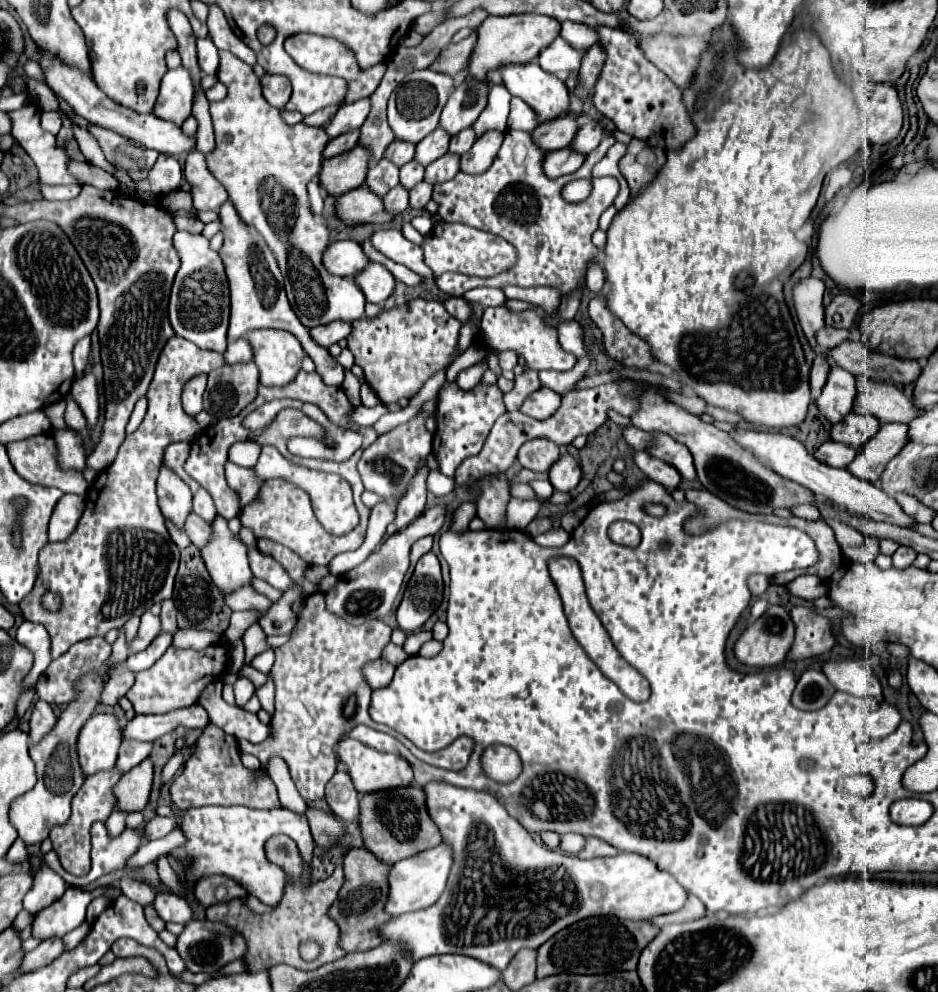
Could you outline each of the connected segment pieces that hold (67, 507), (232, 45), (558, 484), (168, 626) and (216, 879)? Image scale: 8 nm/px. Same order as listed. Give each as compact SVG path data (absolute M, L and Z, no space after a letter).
M64 494L58 500L54 514L50 518L50 530L48 530L50 542L62 542L64 538L68 538L68 534L76 528L82 510L84 510L84 498L80 498L78 494Z
M210 6L208 30L210 30L210 38L212 38L212 42L216 44L218 50L228 50L250 66L256 64L256 58L254 58L252 50L242 40L238 40L238 36L230 30L228 20L226 20L224 12L218 6Z
M562 452L560 458L550 466L548 476L556 490L568 492L580 482L580 466L572 454Z
M168 598L162 602L162 610L160 610L160 620L162 620L162 628L170 634L176 632L176 606L174 600Z
M208 876L208 878L202 878L194 886L194 898L204 908L218 904L218 902L230 902L242 896L246 896L244 888L224 876Z

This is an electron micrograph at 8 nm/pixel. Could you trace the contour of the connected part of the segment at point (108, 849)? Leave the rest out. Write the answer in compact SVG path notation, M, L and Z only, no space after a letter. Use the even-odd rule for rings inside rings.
M94 822L90 834L92 834L92 868L90 868L90 872L86 876L68 874L60 866L54 850L44 854L44 862L56 874L60 874L70 886L84 886L84 884L94 882L102 874L108 874L108 872L112 872L116 868L124 868L126 860L140 848L140 842L142 842L142 836L136 830L124 830L118 838L110 838L106 834L104 822Z

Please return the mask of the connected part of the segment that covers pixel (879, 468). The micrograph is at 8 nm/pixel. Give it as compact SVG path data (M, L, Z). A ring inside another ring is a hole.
M884 424L880 426L878 434L866 442L864 450L858 452L858 456L850 462L848 470L856 474L858 478L864 478L868 482L876 482L880 474L884 472L884 466L896 456L896 450L908 442L908 424Z

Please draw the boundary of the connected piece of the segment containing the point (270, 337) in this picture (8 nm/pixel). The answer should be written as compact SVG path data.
M260 328L248 332L248 342L254 352L254 364L260 370L260 384L284 386L300 372L304 350L294 334Z

